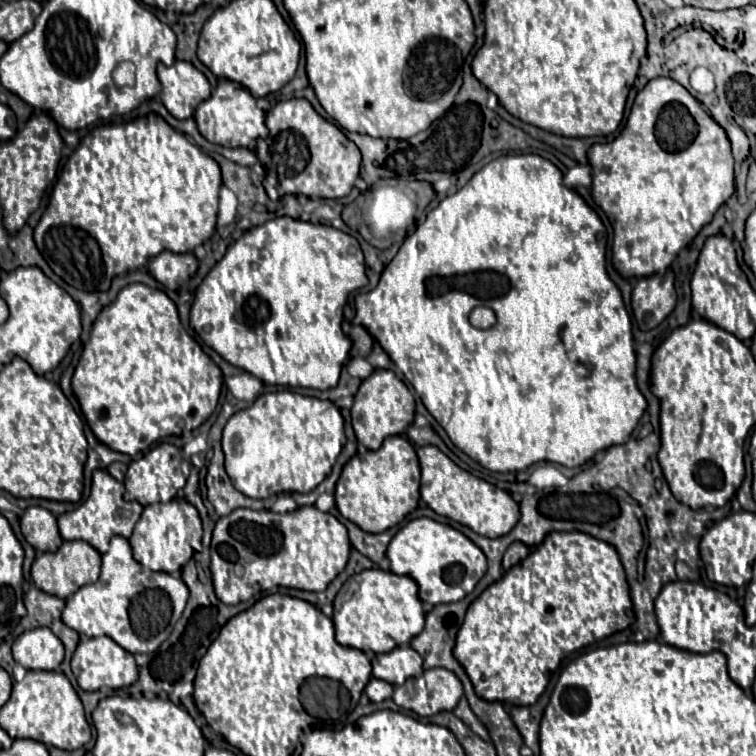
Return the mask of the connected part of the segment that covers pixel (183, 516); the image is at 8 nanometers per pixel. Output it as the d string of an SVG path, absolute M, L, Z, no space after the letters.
M173 498L167 504L149 504L143 508L143 514L129 538L131 548L133 548L133 556L139 564L151 568L151 570L159 570L159 572L177 572L181 570L193 556L193 548L191 548L191 534L193 528L191 524L197 522L199 514L197 510L183 498Z

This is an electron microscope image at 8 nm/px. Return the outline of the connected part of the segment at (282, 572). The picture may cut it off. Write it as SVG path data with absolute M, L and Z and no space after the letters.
M303 506L277 514L237 508L217 520L211 540L211 576L215 594L225 604L249 600L259 590L287 586L321 592L345 568L351 552L347 528L329 512Z

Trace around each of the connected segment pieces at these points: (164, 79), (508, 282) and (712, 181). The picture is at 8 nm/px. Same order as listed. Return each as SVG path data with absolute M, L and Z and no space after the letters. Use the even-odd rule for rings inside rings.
M179 60L173 66L159 64L157 76L161 80L161 100L165 108L179 120L191 118L197 104L211 94L209 80L193 64Z
M537 154L501 156L501 158L493 160L493 162L489 162L485 168L481 168L477 174L473 174L473 178L471 178L459 192L455 192L453 196L447 196L445 200L441 200L439 206L433 208L433 210L427 214L425 222L420 223L415 232L413 232L411 236L405 238L405 242L403 242L403 246L399 248L399 252L395 254L395 258L393 258L393 260L387 264L387 268L383 270L377 288L371 290L371 292L359 294L359 296L355 298L355 310L357 310L357 314L355 314L355 318L353 318L353 324L361 324L363 328L367 328L367 332L369 332L373 338L379 340L381 348L383 348L383 350L391 356L391 360L397 364L397 368L403 372L405 380L413 384L413 388L415 388L415 392L419 394L419 398L423 400L425 408L427 408L427 410L433 414L433 418L445 428L445 432L449 434L451 442L453 442L457 448L461 448L469 458L477 460L481 466L485 466L485 468L489 468L489 470L493 470L493 472L525 470L525 468L529 468L531 464L541 462L541 460L557 462L557 464L563 464L563 466L569 466L569 468L581 466L581 464L590 461L599 450L605 450L605 448L615 446L615 444L625 444L625 442L629 440L631 432L635 430L639 418L641 418L643 412L647 410L647 400L645 400L645 396L641 394L641 390L637 388L637 378L635 378L637 366L635 366L633 324L631 324L631 318L629 318L629 314L627 314L627 308L625 308L625 302L623 302L623 298L621 298L619 288L615 286L615 282L613 282L613 280L609 278L609 274L607 274L607 268L605 268L605 244L601 244L599 238L597 238L597 234L601 234L604 229L603 222L599 220L597 212L593 212L593 210L585 204L585 200L583 200L575 190L563 186L563 174L561 174L561 170L559 170L553 162L549 162L547 158L537 156ZM475 306L489 306L491 310L495 310L495 314L497 314L497 324L495 324L493 328L489 328L489 330L477 330L477 328L473 328L473 326L469 324L469 312L471 312Z
M667 76L649 80L645 88L637 92L625 128L609 144L593 144L589 148L589 164L593 168L591 194L613 226L613 266L623 278L665 272L681 248L711 222L717 208L735 190L733 154L725 130L703 110L701 102Z

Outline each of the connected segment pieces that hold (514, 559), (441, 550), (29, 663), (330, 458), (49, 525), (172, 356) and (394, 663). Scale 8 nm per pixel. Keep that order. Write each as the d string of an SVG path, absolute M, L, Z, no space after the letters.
M519 542L511 544L511 546L507 548L505 556L503 556L503 570L509 570L509 568L515 566L519 560L523 560L527 554L529 554L529 548L527 548L527 546L523 546L523 544L519 544Z
M417 518L407 522L391 540L387 548L391 572L411 576L419 584L419 598L429 604L457 602L465 598L487 572L487 560L479 546L449 524L431 518Z
M33 628L13 642L13 658L27 670L55 670L63 662L63 642L49 628Z
M286 389L261 394L253 406L233 414L223 428L225 470L233 486L249 498L267 498L279 492L311 492L331 472L343 448L343 436L343 416L333 402L301 396Z
M29 506L21 518L21 532L25 540L41 552L55 552L59 544L63 544L59 530L57 530L57 518L41 506Z
M145 284L125 286L117 298L101 310L73 372L73 392L93 434L109 448L131 457L148 451L159 438L181 436L185 430L201 426L219 402L221 384L223 374L219 366L185 332L173 300L163 290Z
M397 646L385 654L371 654L373 676L393 686L403 684L411 676L423 674L423 658L411 646Z

